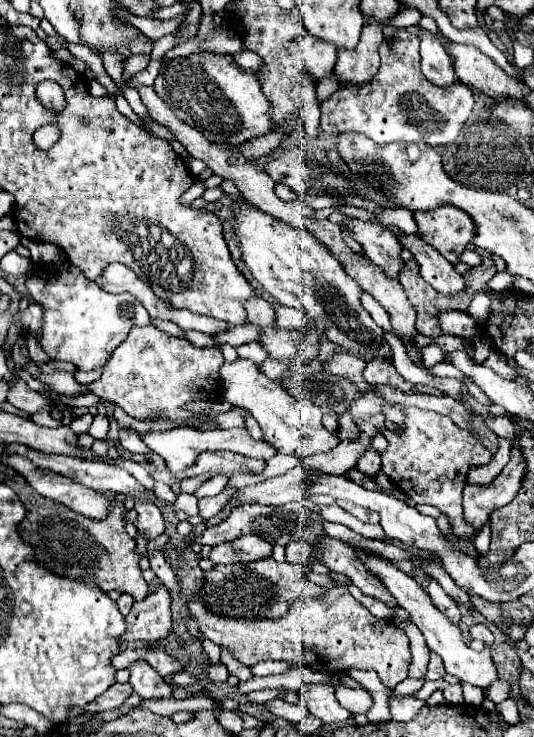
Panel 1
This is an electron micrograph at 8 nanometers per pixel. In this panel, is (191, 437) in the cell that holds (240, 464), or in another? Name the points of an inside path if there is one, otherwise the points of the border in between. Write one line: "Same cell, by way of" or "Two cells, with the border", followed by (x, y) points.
Two cells, with the border (176, 474), (187, 470), (189, 467), (193, 467), (196, 464), (197, 458), (204, 451), (233, 452), (233, 454), (239, 453), (249, 458), (266, 461)

